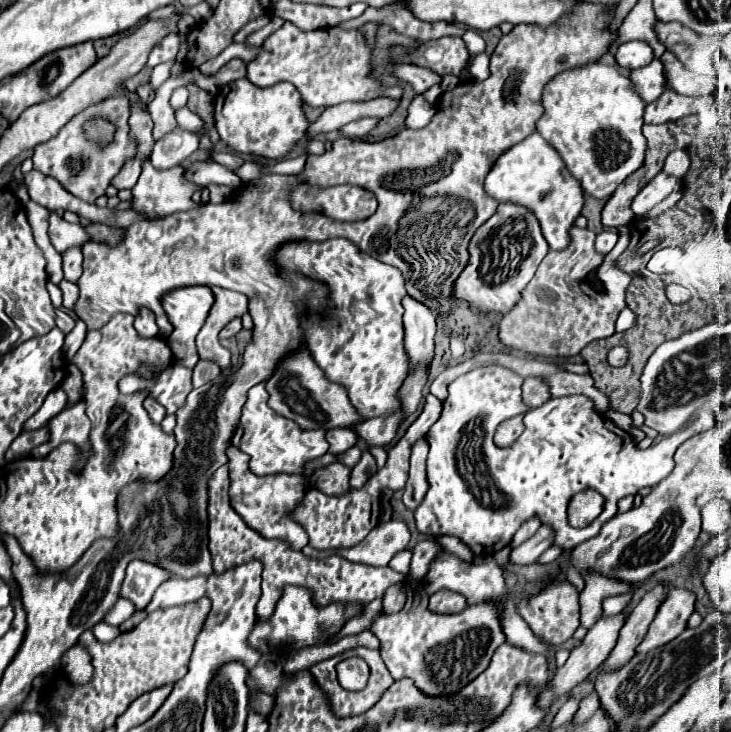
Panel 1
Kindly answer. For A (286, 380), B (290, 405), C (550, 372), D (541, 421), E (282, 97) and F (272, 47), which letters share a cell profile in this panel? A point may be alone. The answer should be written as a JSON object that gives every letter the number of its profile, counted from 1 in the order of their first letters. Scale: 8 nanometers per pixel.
{"A":1,"B":1,"C":2,"D":3,"E":4,"F":5}

